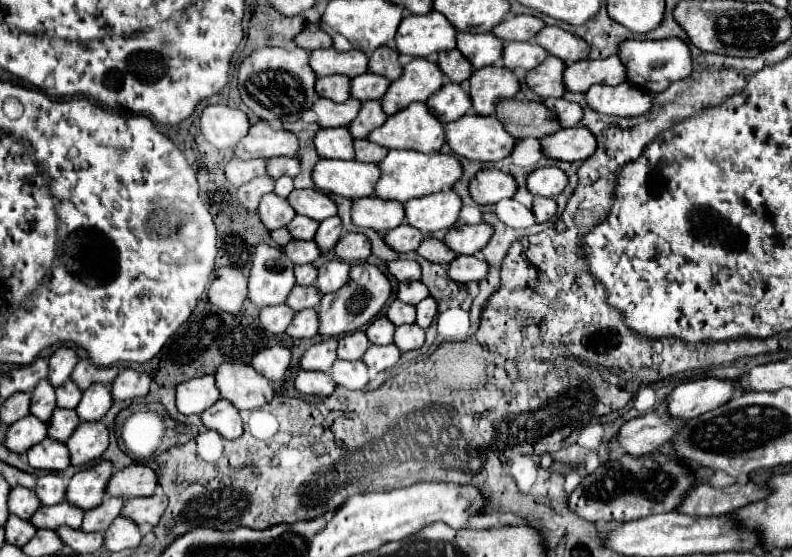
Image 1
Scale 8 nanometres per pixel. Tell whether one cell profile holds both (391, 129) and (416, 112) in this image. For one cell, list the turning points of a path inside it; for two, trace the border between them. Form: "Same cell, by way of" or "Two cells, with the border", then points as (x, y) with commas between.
Same cell, by way of (402, 116)

